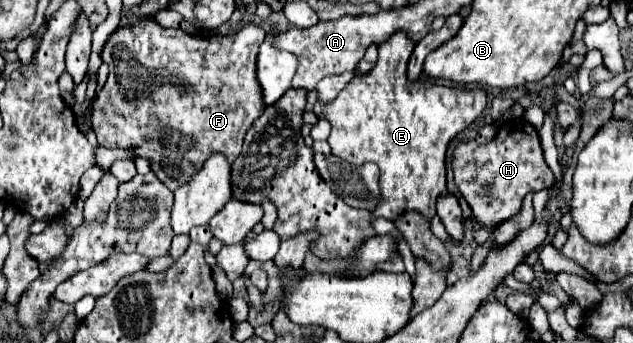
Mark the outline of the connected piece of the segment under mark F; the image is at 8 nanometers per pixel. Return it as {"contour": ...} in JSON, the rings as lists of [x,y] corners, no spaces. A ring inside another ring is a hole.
{"contour":[[[144,17],[132,25],[118,27],[106,41],[100,57],[108,65],[108,81],[102,91],[96,95],[94,113],[92,113],[92,129],[102,147],[134,147],[138,157],[146,157],[150,161],[156,177],[172,191],[178,185],[184,185],[202,161],[210,157],[210,153],[226,153],[230,161],[238,157],[242,151],[244,135],[250,125],[262,115],[266,109],[262,87],[256,77],[256,59],[258,49],[264,41],[264,29],[256,23],[242,25],[232,35],[214,35],[210,39],[202,35],[190,35],[182,29],[164,29],[154,17]],[[140,67],[148,71],[148,79],[138,79]],[[158,75],[170,75],[168,81],[158,79]]]}

